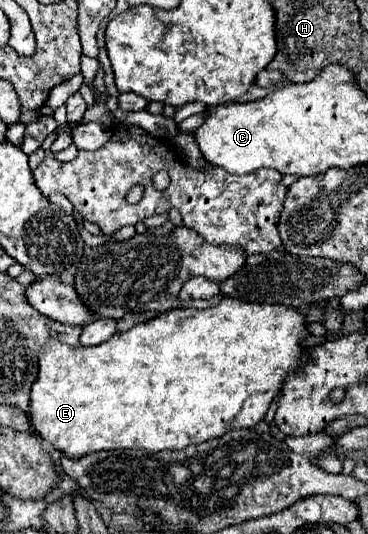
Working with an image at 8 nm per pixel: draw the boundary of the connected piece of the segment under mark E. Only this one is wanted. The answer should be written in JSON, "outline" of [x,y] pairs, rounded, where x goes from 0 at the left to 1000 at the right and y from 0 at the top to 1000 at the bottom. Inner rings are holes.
{"outline":[[[617,554],[579,577],[530,581],[530,577],[476,577],[454,581],[416,599],[399,599],[389,607],[372,607],[351,622],[318,622],[302,637],[269,644],[269,648],[182,648],[160,637],[128,640],[106,655],[106,700],[84,727],[84,753],[79,753],[79,794],[90,809],[128,831],[139,831],[149,843],[171,846],[182,858],[226,858],[253,846],[274,843],[351,843],[378,839],[399,846],[438,846],[438,843],[497,843],[519,831],[546,831],[557,824],[573,824],[584,816],[606,816],[611,809],[644,805],[644,801],[682,801],[704,787],[715,787],[726,760],[742,753],[742,745],[758,738],[769,708],[813,693],[818,682],[834,674],[834,659],[813,648],[823,633],[834,629],[834,599],[823,588],[813,588],[802,577],[769,577],[769,573],[726,573],[726,569],[693,569],[693,566],[649,566],[622,562]]]}

